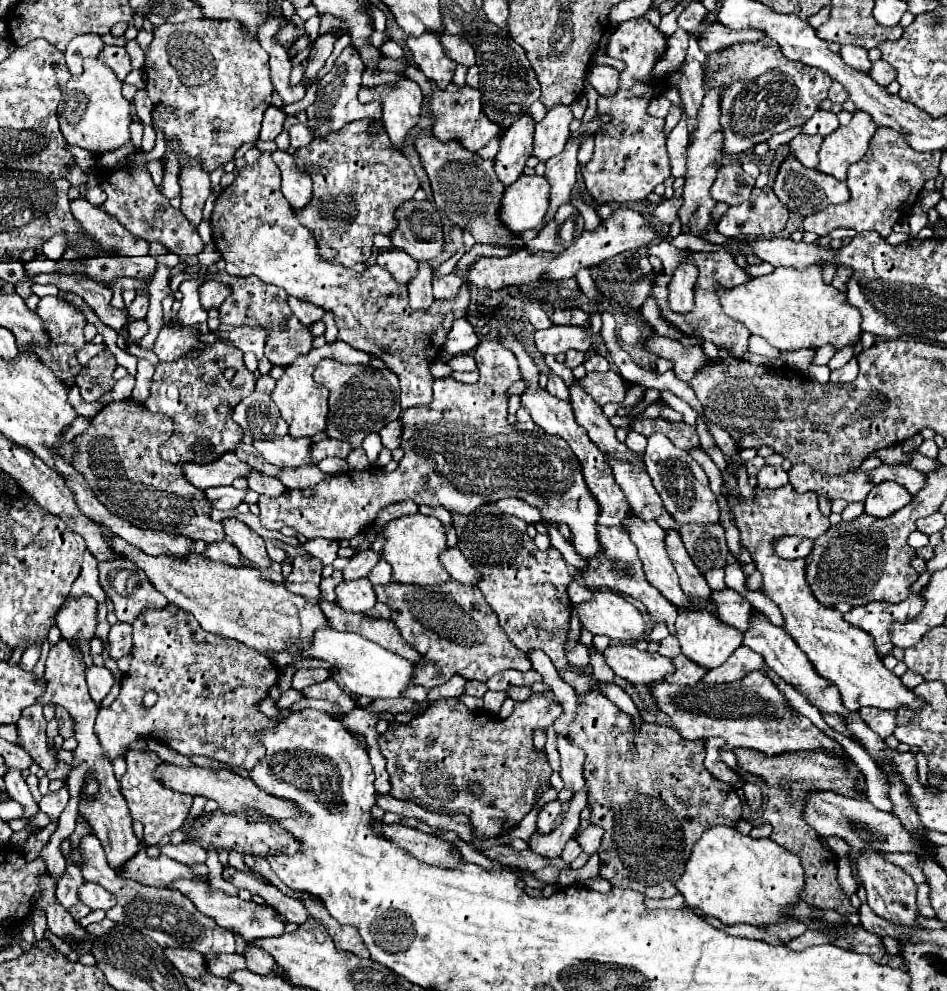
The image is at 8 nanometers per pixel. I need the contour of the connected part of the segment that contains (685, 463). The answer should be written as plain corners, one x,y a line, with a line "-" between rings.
654,433
648,437
648,447
644,455
644,467
646,473
652,479
654,489
664,501
666,511
680,523
696,523
696,525
712,525
718,521
720,511
716,503
716,495
710,489
708,477
702,471
702,467
690,457
690,453
684,453
684,449
676,449
668,437

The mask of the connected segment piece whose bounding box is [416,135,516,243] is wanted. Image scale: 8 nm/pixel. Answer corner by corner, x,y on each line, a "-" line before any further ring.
420,135
416,139
416,149
420,153
422,165
430,177
432,193
436,207
460,229
468,229
476,243
498,243
506,239
514,239
514,233
508,233
504,225
498,225
496,211
502,201
504,187
496,181
496,173
492,171
492,161
482,161
476,153
466,151
456,143
440,143
436,137

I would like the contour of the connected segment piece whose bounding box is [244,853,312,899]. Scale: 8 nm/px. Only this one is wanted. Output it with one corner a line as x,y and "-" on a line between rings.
245,853
244,861
248,867
255,869
257,872
262,874
272,885
277,887
282,893
295,899
300,899
302,897
312,898
308,893
302,893
300,891
294,891
288,888
283,882
278,878
278,876
272,871
268,861
265,857
253,854

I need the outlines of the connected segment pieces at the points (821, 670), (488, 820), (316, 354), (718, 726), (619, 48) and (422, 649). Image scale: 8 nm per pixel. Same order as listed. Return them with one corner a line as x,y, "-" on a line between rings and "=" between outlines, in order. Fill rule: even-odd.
784,485
774,491
754,489
754,499
728,497
728,505
734,515
734,525
740,531
740,545
750,551
756,569
762,573
760,589
768,599
772,599
778,605
784,617
782,629
806,653
816,673
838,689
842,705
848,711
858,711
866,705
886,711
898,711
900,707
910,711
922,709
926,703
918,695
914,695
914,691
906,689
900,677
896,677
884,667
884,663
876,655
872,637
866,631
846,623
840,611
822,605
812,595
812,589
806,583
806,561
788,561
778,557
774,551
774,541
780,537
820,537
830,527
828,517
824,517
818,509
816,493
808,491
800,495
794,493
792,485
=
532,695
528,701
516,703
512,715
506,719
492,717
484,711
470,711
460,699
438,699
438,703
432,703
410,723
392,721
388,731
378,737
378,747
386,759
386,771
390,775
390,795
412,801
428,811
440,809
444,815
466,815
476,839
502,837
514,829
524,819
524,815
532,811
534,801
552,787
552,769
548,765
547,754
538,753
534,749
532,736
533,728
540,727
541,723
552,723
561,713
562,707
548,695
-
470,783
478,783
482,787
478,797
470,795
-
428,785
432,785
432,789
436,789
436,785
440,785
440,789
448,789
452,797
444,797
444,801
432,801
432,797
428,797
=
337,340
336,343
326,344
317,349
313,348
304,357
298,357
292,365
284,367
284,375
276,381
276,387
272,391
272,401
280,409
282,419
288,423
288,433
292,437
312,437
314,433
324,431
326,415
328,415
328,391
322,385
316,385
312,381
312,373
314,373
318,361
325,358
339,360
345,364
367,365
374,356
=
762,671
748,673
744,679
734,681
732,685
686,687
674,683
660,683
652,687
652,695
658,701
660,711
674,721
676,731
688,741
720,737
728,743
730,749
746,747
762,751
766,755
794,751
828,751
832,755
846,757
840,743
820,731
808,717
794,713
788,699
=
644,17
620,23
610,37
606,53
614,59
622,59
626,69
620,73
618,93
614,97
598,99
598,113
610,115
612,121
596,131
594,157
588,165
582,167
586,189
600,205
642,201
654,191
656,185
670,177
670,161
666,151
668,135
664,133
664,119
656,119
646,113
650,99
664,91
664,79
656,79
652,75
652,67
660,59
664,47
666,37
=
446,581
440,585
408,585
388,583
374,585
377,600
390,605
390,621
398,627
402,639
422,655
422,665
414,663
414,677
410,685
438,687
452,675
462,675
468,681
486,683
492,675
516,669
528,671
530,659
516,649
496,621
496,613
484,601
478,587

